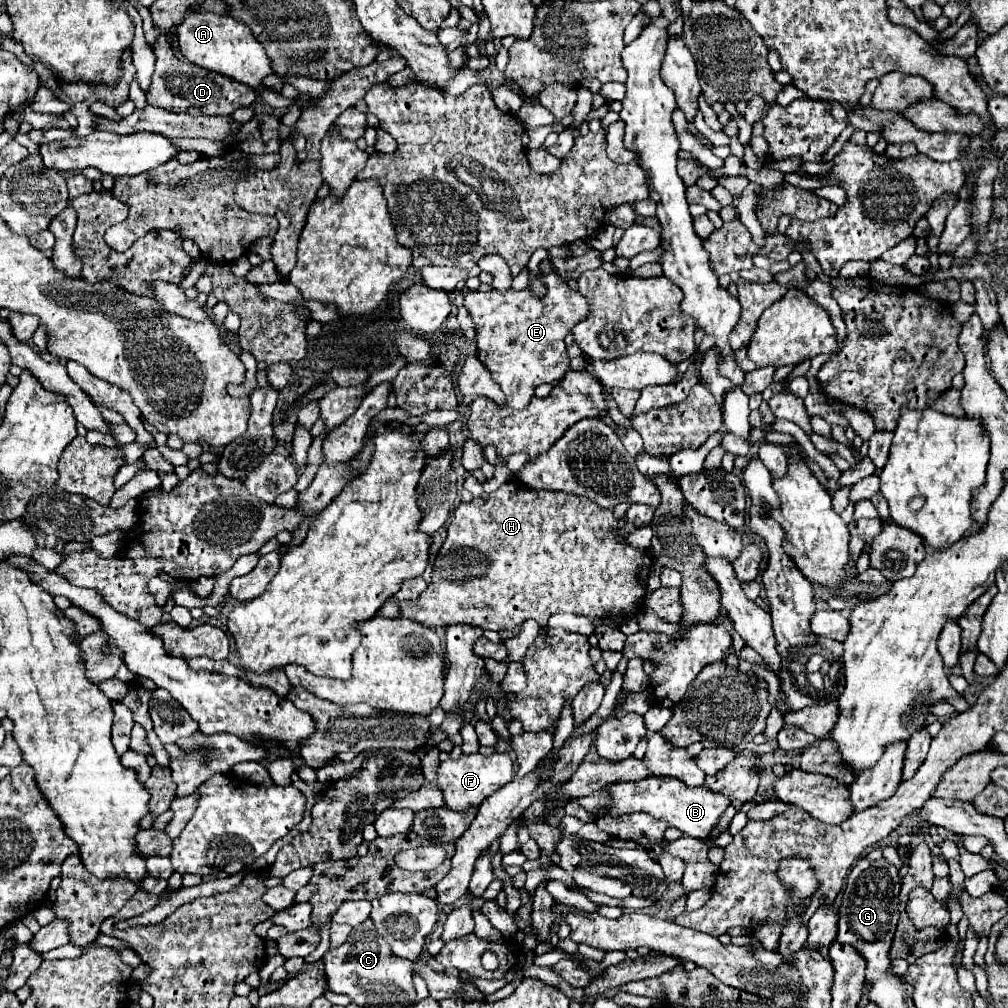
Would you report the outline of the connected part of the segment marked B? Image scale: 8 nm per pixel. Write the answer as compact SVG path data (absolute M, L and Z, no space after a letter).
M648 776L640 782L620 782L610 786L612 808L610 816L646 812L654 818L664 818L670 826L678 828L684 836L702 838L708 836L716 826L724 810L730 806L730 798L718 792L710 792L708 788L688 788L684 782L670 776Z

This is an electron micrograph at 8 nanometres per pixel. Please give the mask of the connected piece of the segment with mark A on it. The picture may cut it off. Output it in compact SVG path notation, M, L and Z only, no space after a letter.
M190 12L178 26L178 48L182 56L210 72L224 74L250 88L262 86L262 80L272 74L270 60L262 44L252 36L250 28L232 16L218 16L212 12Z

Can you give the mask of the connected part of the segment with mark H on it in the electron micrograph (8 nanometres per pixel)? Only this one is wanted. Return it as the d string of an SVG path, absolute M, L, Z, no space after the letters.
M510 480L490 496L458 504L448 526L448 538L436 556L432 582L418 600L398 602L402 616L432 628L470 624L484 630L518 628L528 618L544 628L556 612L574 612L588 618L634 616L646 596L652 556L648 549L638 550L622 540L628 532L626 526L630 526L626 516L616 520L612 508L598 508L586 496L534 490Z

